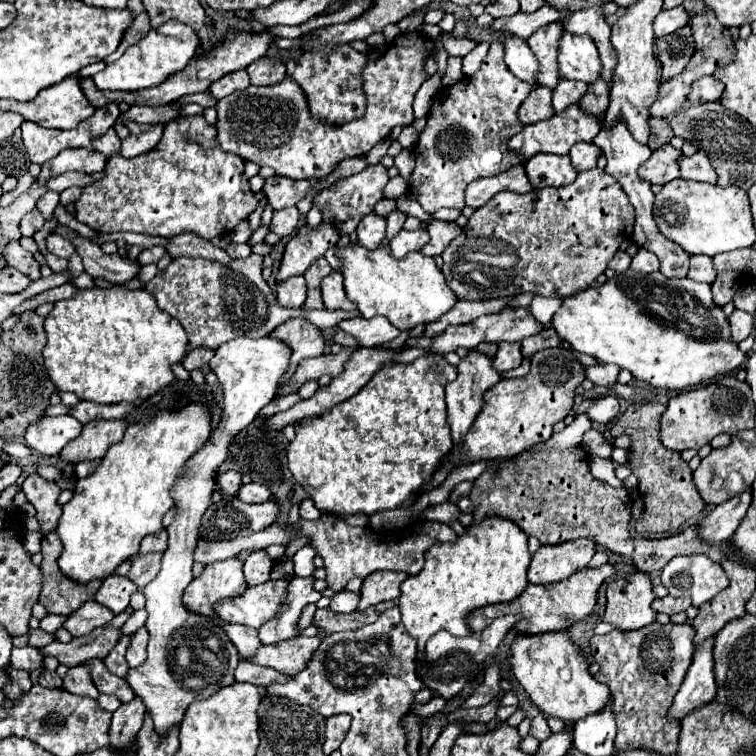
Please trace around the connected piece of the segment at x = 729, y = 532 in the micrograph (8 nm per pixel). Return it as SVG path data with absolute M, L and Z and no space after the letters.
M746 489L744 493L730 497L728 501L716 505L698 525L700 537L712 545L718 545L734 535L740 521L744 519L752 501L752 491Z

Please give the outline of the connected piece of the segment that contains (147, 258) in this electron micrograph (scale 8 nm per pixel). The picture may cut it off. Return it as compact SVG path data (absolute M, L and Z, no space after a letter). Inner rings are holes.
M162 245L158 247L152 247L152 249L144 249L140 255L138 255L138 263L140 265L146 265L146 263L156 263L160 261L160 257L166 253L166 249Z

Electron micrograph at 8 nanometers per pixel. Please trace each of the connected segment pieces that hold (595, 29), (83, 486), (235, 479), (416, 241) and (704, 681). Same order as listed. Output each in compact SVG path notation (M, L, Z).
M592 7L588 11L574 11L570 13L566 19L564 19L564 29L568 29L570 33L584 33L584 35L590 35L598 47L598 53L600 53L600 61L602 61L602 79L608 83L612 83L612 69L616 69L616 49L612 49L612 43L610 43L610 25L604 21L604 15L602 15L602 7Z
M188 403L178 411L162 411L152 421L140 421L128 425L124 439L108 447L104 459L96 467L96 473L78 479L74 487L74 497L62 507L64 513L58 523L58 535L64 543L64 553L58 559L62 573L78 583L88 583L92 579L104 579L126 561L128 557L138 555L140 541L162 529L162 517L168 509L174 507L170 489L184 467L184 463L202 447L212 431L210 427L212 413L202 403Z
M226 471L226 473L220 473L218 475L218 487L228 493L228 495L236 495L240 485L242 485L242 475L238 471Z
M402 229L392 241L390 241L390 249L394 257L404 257L410 251L422 249L422 245L428 243L428 231L426 229L416 229L416 231L406 231Z
M708 637L696 645L694 661L688 669L688 675L680 687L680 691L674 697L674 705L668 711L668 717L682 719L692 709L706 705L714 701L716 697L716 681L714 681L714 669L712 669L712 645L714 637Z

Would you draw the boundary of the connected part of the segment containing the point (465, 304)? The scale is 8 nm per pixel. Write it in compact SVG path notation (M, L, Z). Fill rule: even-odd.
M488 299L488 301L458 301L448 313L444 313L444 317L440 317L440 321L434 321L432 325L426 325L424 335L426 337L436 337L440 333L444 333L444 329L448 325L466 325L472 323L474 319L478 319L480 315L488 315L488 313L498 313L506 307L506 299Z

